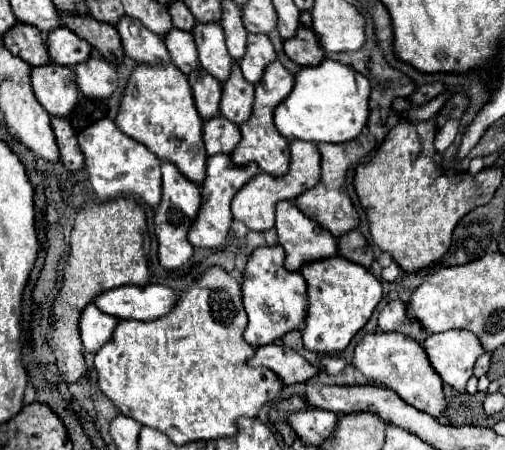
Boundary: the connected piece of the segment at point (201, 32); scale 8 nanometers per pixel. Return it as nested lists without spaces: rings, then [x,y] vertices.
[[[196,24],[194,40],[198,48],[200,66],[210,72],[218,82],[226,82],[230,78],[234,60],[226,50],[226,38],[220,24]]]

